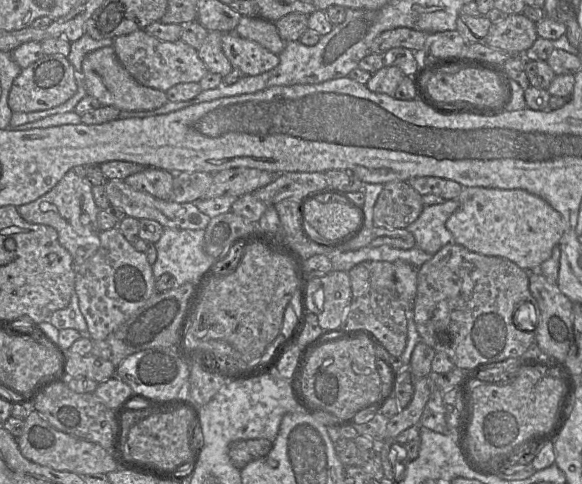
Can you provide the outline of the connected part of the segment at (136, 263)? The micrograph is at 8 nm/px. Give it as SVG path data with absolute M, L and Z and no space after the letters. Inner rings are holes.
M118 227L100 231L100 246L96 253L82 264L74 264L75 292L84 316L88 336L93 341L107 338L156 291L156 279L146 255L137 251Z

